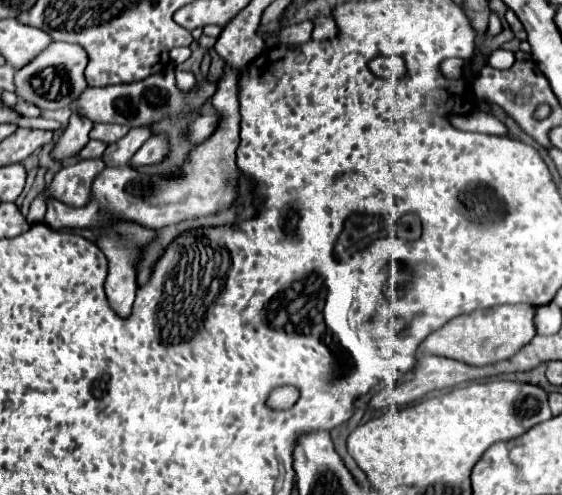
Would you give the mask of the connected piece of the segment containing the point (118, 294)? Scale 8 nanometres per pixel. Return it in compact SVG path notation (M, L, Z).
M117 222L117 224L113 224L113 230L107 230L99 236L99 248L103 250L103 254L109 260L109 276L105 282L105 294L107 294L109 306L121 318L127 318L131 314L131 304L135 300L135 290L137 290L135 264L137 264L141 246L151 242L153 236L155 236L153 230L143 228L143 226L135 226L133 222Z

